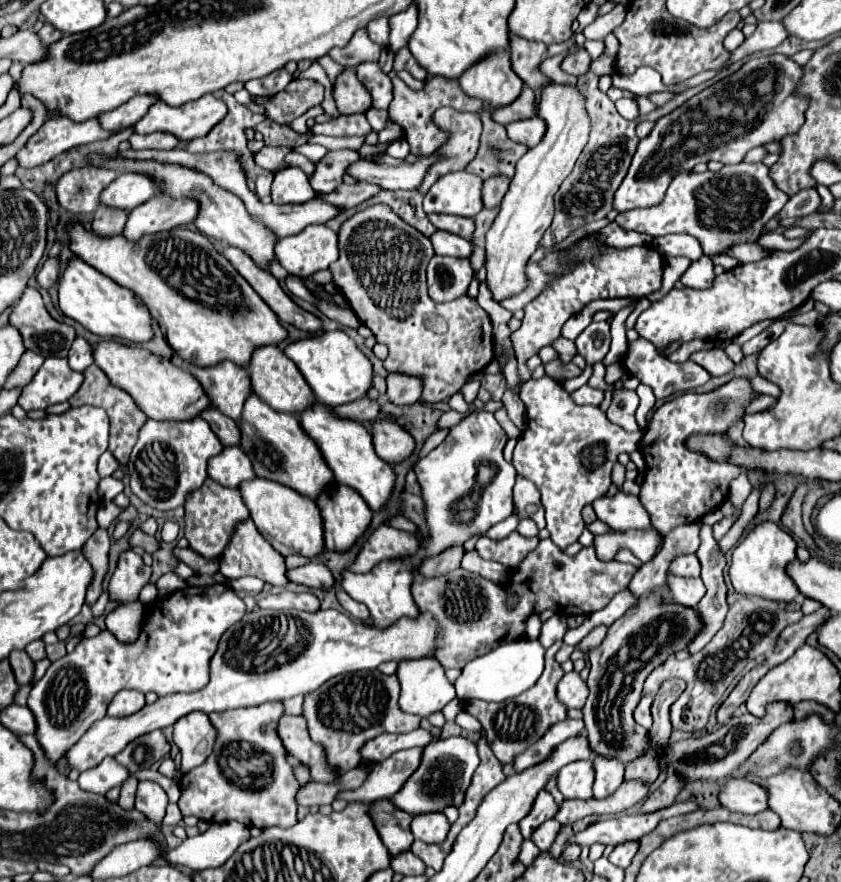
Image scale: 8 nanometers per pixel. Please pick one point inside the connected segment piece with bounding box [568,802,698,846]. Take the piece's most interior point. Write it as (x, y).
(632, 826)

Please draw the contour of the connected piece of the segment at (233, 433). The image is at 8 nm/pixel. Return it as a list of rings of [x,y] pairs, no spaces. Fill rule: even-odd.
[[[216,408],[204,410],[202,418],[210,424],[210,428],[214,430],[214,434],[220,438],[224,446],[240,446],[240,428],[232,418],[224,416]]]

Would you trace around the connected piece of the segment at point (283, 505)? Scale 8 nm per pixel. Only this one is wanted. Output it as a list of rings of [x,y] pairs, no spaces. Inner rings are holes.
[[[264,478],[248,480],[240,486],[244,504],[250,510],[250,518],[254,520],[258,532],[278,550],[282,556],[302,554],[306,558],[318,558],[324,552],[324,528],[322,516],[318,512],[318,504],[298,492]]]

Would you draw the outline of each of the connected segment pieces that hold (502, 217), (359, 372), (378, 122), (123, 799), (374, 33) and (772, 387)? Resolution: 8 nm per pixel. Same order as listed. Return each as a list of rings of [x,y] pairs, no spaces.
[[[548,82],[540,94],[538,116],[546,120],[546,134],[542,142],[530,148],[516,164],[516,176],[500,204],[500,212],[486,234],[486,270],[488,288],[496,302],[518,294],[524,286],[524,266],[554,216],[554,194],[558,186],[572,172],[586,140],[590,136],[590,116],[586,112],[586,98],[578,86]]]
[[[342,330],[324,332],[322,336],[304,338],[290,344],[286,356],[298,366],[306,382],[310,384],[316,400],[328,406],[340,406],[364,398],[372,388],[372,362],[356,348],[354,340],[350,340]]]
[[[368,108],[368,110],[366,110],[366,118],[368,118],[370,126],[372,126],[376,132],[380,132],[380,130],[384,128],[386,120],[388,120],[388,112],[386,112],[386,110],[376,110],[376,108]]]
[[[130,778],[130,780],[126,780],[126,784],[120,786],[120,798],[118,798],[118,804],[120,804],[122,808],[128,808],[128,810],[130,810],[130,808],[134,806],[136,784],[138,784],[138,780],[136,780],[136,778]]]
[[[380,18],[380,20],[372,20],[366,26],[366,32],[370,34],[370,40],[374,40],[376,44],[380,44],[382,48],[388,46],[388,20]]]
[[[760,375],[755,376],[751,380],[752,388],[760,394],[768,394],[775,398],[778,398],[781,394],[780,388],[774,383],[766,380]]]

